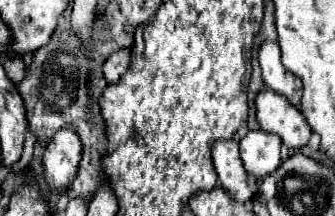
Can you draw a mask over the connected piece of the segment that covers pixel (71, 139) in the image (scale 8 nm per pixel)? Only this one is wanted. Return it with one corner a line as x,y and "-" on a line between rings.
61,129
59,133
55,133
43,155
45,181
51,191
61,193
69,189
69,185
77,177
79,159
81,159
79,137
75,137
71,129

